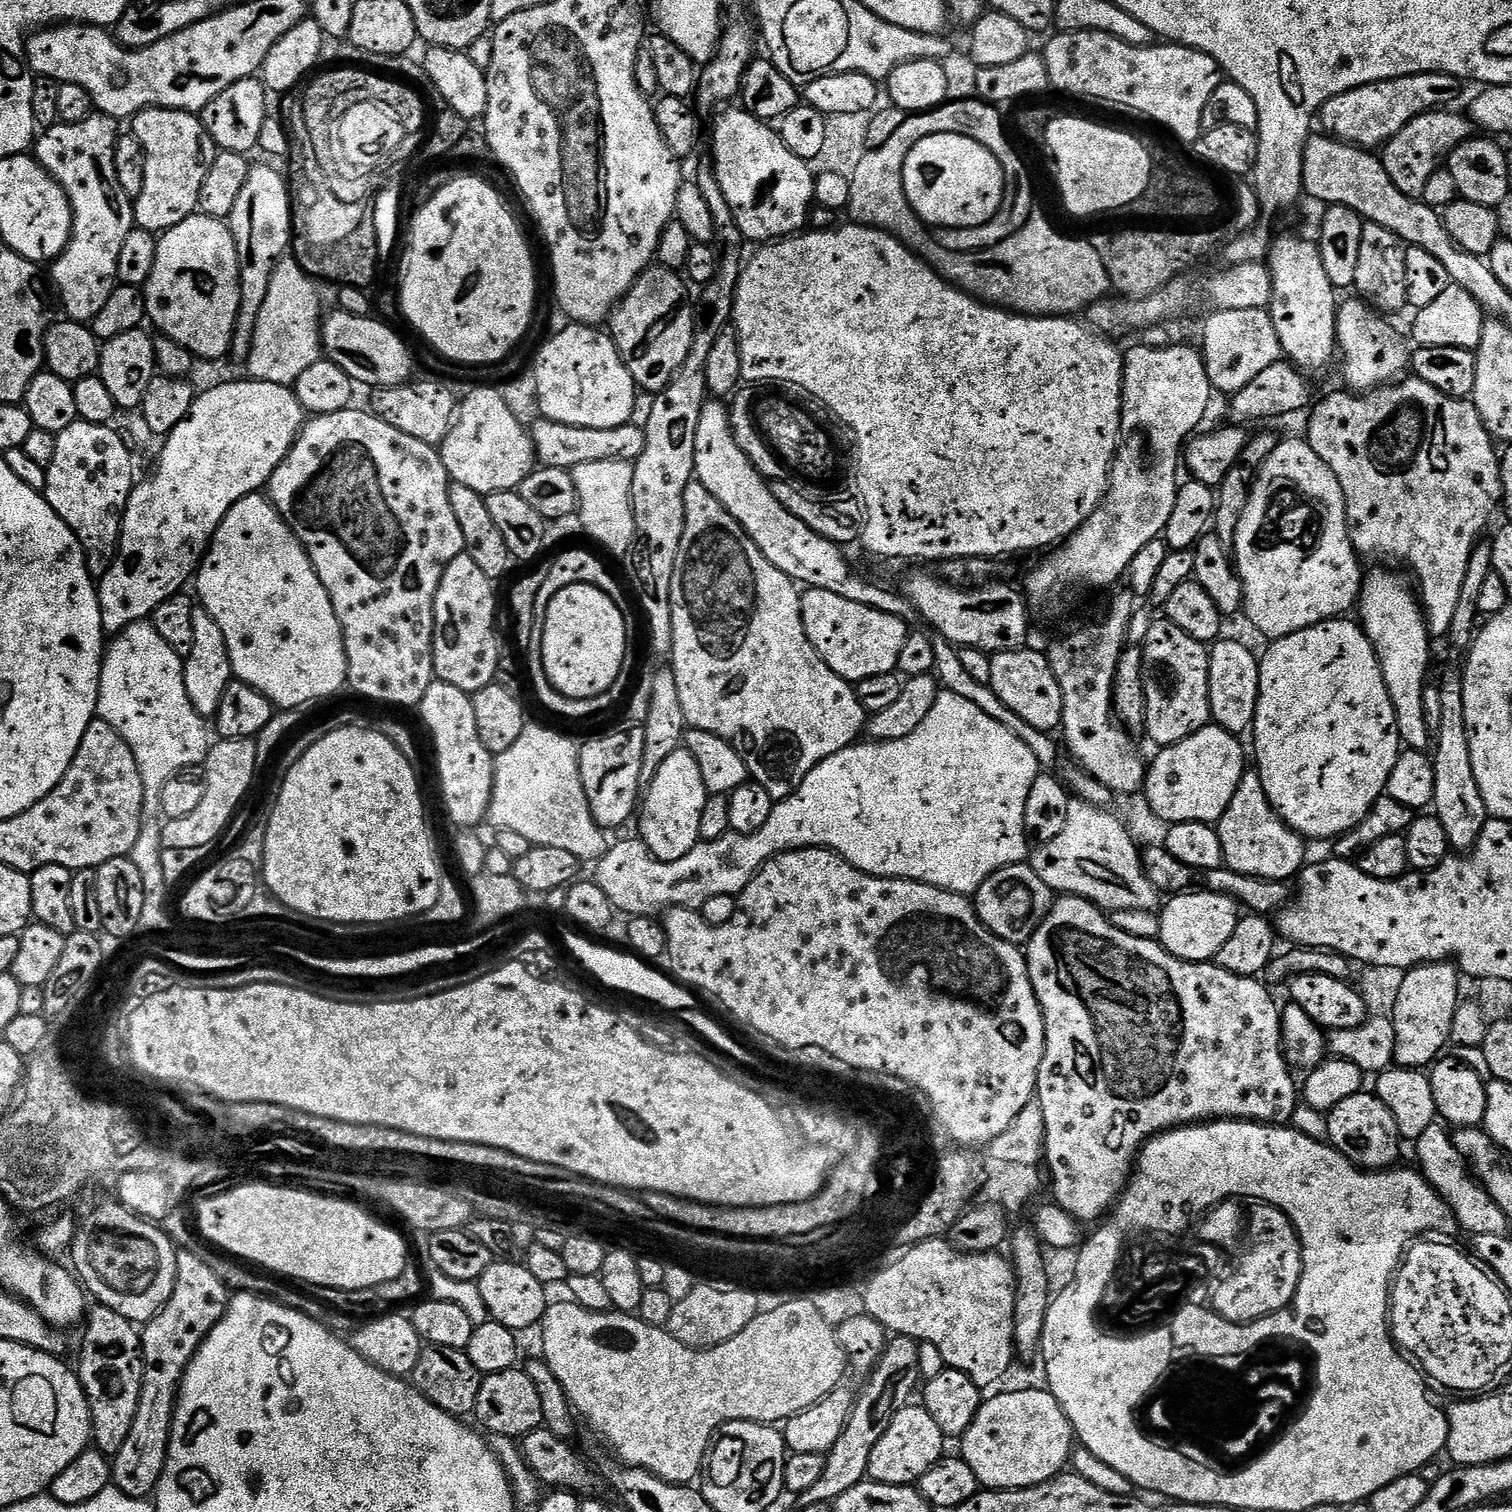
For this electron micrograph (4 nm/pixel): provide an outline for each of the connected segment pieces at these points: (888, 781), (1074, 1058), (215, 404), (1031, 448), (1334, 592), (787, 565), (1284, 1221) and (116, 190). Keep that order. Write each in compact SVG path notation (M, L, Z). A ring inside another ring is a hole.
M942 690L938 694L934 706L930 706L930 714L926 714L926 718L922 722L918 722L918 730L910 730L910 734L906 734L906 738L864 743L851 744L846 750L838 750L838 754L830 754L830 758L818 762L818 766L814 766L814 770L810 770L806 774L806 778L802 778L796 791L791 792L784 800L773 803L770 818L766 821L766 826L762 826L762 830L749 836L730 830L722 838L705 840L696 844L694 850L690 850L690 854L686 854L686 858L678 858L678 862L662 862L658 858L654 858L654 854L650 854L650 850L639 838L620 840L613 848L611 845L604 855L595 861L596 884L602 886L602 891L605 892L606 898L610 898L613 909L617 913L628 912L627 915L633 917L641 914L656 914L656 911L659 913L661 910L669 908L699 910L707 900L718 894L736 896L743 892L745 886L752 881L752 877L763 864L767 864L775 856L780 856L784 852L792 852L796 848L829 848L831 852L837 852L842 859L850 862L850 866L871 876L885 876L887 880L913 880L919 884L929 884L935 888L941 888L947 892L957 892L958 895L967 897L975 894L982 886L982 882L986 882L986 878L990 878L990 874L1002 870L1007 864L1023 864L1029 859L1030 841L1024 829L1026 797L1030 794L1030 786L1034 786L1034 778L1042 775L1042 769L1038 758L1034 758L1034 750L1030 750L1030 746L1026 746L1026 742L1022 742L1022 738L1014 738L1014 734L1010 734L1010 730L1006 730L1006 726L1002 726L1002 722L994 722L994 718L990 718L990 714L982 714L982 710L978 706L967 701L966 698L962 698L961 695Z
M1061 895L1053 899L1051 910L1034 929L1026 945L1030 982L1044 1015L1044 1057L1038 1070L1035 1094L1045 1118L1043 1159L1046 1162L1048 1160L1048 1172L1052 1175L1052 1192L1056 1195L1054 1203L1079 1222L1099 1221L1119 1201L1137 1163L1138 1150L1153 1136L1171 1132L1173 1128L1186 1128L1214 1120L1246 1120L1257 1124L1284 1126L1291 1121L1298 1103L1298 1080L1288 1073L1290 1065L1284 1059L1284 1046L1280 1042L1282 1008L1279 1003L1276 1005L1275 998L1259 984L1259 979L1230 974L1215 962L1191 964L1188 960L1179 960L1161 946L1159 939L1147 940L1144 936L1131 936L1130 933L1115 928L1107 918L1109 919L1089 900L1083 900L1080 896Z
M243 378L244 380L232 380L229 384L216 384L213 388L208 388L204 393L197 395L193 399L190 410L186 414L186 418L182 418L182 422L178 422L178 426L174 426L174 430L170 430L167 436L163 437L160 448L160 457L156 460L156 469L145 478L144 481L137 483L133 487L130 498L126 502L126 510L124 511L124 521L120 527L120 545L116 547L116 557L110 566L110 570L106 570L104 576L99 577L98 591L100 593L100 609L102 610L102 626L105 633L115 634L126 630L126 626L137 624L139 620L148 620L152 611L158 606L162 606L162 602L166 602L166 598L181 595L184 583L191 581L195 577L200 563L204 561L204 556L208 552L208 546L212 543L212 535L218 530L218 526L222 522L222 518L226 518L228 511L241 500L243 496L250 496L259 493L261 489L268 483L268 479L274 474L274 470L278 470L278 466L286 458L286 454L290 454L290 450L294 446L294 442L299 438L300 431L304 429L306 423L306 413L302 402L298 402L295 391L287 384L279 384L278 382L262 382L251 378Z
M855 222L845 223L835 230L813 231L789 236L775 242L763 245L761 252L752 256L752 261L743 265L740 281L736 287L736 301L732 304L731 323L740 339L740 357L742 358L742 377L748 382L790 382L794 386L802 386L816 400L821 400L841 425L844 424L856 435L854 440L854 464L856 460L856 488L858 499L864 510L864 526L862 529L862 544L865 544L876 556L889 556L892 560L962 560L965 558L999 558L1007 552L1032 552L1035 548L1051 549L1059 545L1081 528L1090 518L1096 507L1100 505L1104 492L1108 488L1108 471L1112 469L1112 460L1116 457L1116 447L1120 445L1120 411L1122 410L1122 386L1124 385L1124 352L1116 349L1111 339L1103 334L1097 334L1087 323L1068 316L1026 316L1018 312L1010 312L1007 308L998 308L994 304L986 304L982 300L962 291L949 283L923 257L912 252L899 237L884 229L871 228Z
M1307 439L1283 440L1276 445L1276 449L1269 454L1251 484L1251 492L1246 502L1245 510L1238 522L1236 541L1234 545L1234 567L1244 587L1243 615L1248 615L1248 620L1261 632L1268 636L1269 641L1280 640L1284 636L1294 634L1298 630L1306 630L1315 624L1321 624L1324 620L1335 620L1357 607L1360 599L1360 585L1362 583L1361 561L1358 553L1352 546L1352 539L1348 533L1348 519L1346 518L1346 502L1342 494L1342 486L1338 486L1338 478L1334 478L1334 470L1314 454L1314 450L1308 445Z
M705 399L702 406L702 414L698 418L698 434L694 434L694 466L695 479L706 486L706 490L710 490L718 502L722 502L724 509L759 546L763 556L795 583L808 588L829 589L850 602L858 602L859 605L870 606L871 609L898 617L909 626L919 623L915 606L903 593L886 590L876 584L866 583L854 574L850 575L841 545L814 533L810 526L794 518L794 514L790 514L790 510L786 510L786 506L774 498L771 483L753 466L750 458L742 454L742 446L738 446L732 433L729 405L719 399Z
M1258 1204L1253 1208L1255 1209L1253 1212L1249 1213L1248 1225L1246 1228L1247 1237L1249 1235L1252 1238L1252 1244L1243 1254L1240 1264L1235 1268L1235 1270L1233 1268L1233 1270L1227 1275L1228 1284L1218 1292L1218 1300L1216 1300L1218 1308L1220 1308L1226 1316L1230 1316L1230 1318L1238 1318L1238 1320L1240 1320L1240 1318L1252 1318L1252 1316L1256 1316L1256 1314L1262 1314L1262 1312L1266 1312L1266 1310L1274 1310L1274 1308L1279 1311L1287 1309L1291 1305L1293 1298L1296 1296L1297 1286L1300 1285L1301 1271L1304 1268L1304 1254L1301 1250L1300 1236L1297 1234L1296 1228L1290 1222L1288 1216L1272 1205Z
M93 114L87 116L82 122L74 122L73 124L61 124L59 122L50 128L45 128L37 135L34 141L34 155L38 163L52 175L60 185L64 187L64 193L68 195L68 201L72 207L72 237L68 240L68 245L64 248L64 253L57 256L51 261L52 280L50 276L50 284L60 291L60 300L64 303L67 319L77 322L90 322L98 314L98 310L102 310L102 306L106 306L110 293L118 287L116 271L118 270L118 253L122 251L122 245L126 242L126 234L130 234L130 230L134 227L134 202L126 193L118 186L118 174L114 174L114 146L116 145L116 137L118 135L118 121L114 116L106 116L103 114Z

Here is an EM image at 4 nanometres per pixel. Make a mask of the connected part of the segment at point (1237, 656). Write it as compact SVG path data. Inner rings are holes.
M1221 639L1211 645L1208 653L1208 697L1212 711L1211 723L1233 734L1247 733L1256 717L1256 703L1260 693L1260 662L1257 653L1252 653L1236 640Z

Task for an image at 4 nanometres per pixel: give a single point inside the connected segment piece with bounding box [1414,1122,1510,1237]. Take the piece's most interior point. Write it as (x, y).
(1440, 1164)

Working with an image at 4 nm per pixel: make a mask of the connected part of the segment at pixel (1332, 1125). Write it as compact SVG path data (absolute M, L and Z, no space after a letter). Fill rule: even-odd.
M1362 1090L1346 1102L1338 1102L1332 1111L1327 1113L1327 1143L1336 1148L1350 1163L1365 1170L1387 1170L1397 1163L1402 1141L1398 1134L1398 1126L1394 1126L1394 1117L1390 1110L1382 1106L1380 1099L1371 1091Z

